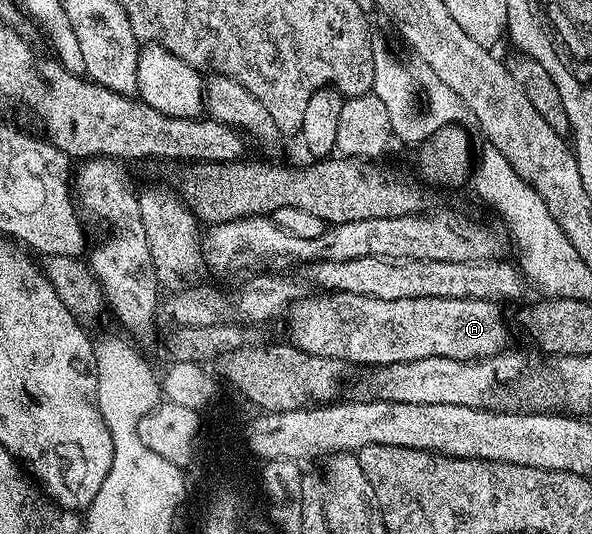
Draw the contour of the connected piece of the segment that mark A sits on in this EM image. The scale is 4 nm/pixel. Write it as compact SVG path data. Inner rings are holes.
M323 291L318 294L320 297L309 297L307 299L302 298L297 302L294 302L286 314L285 322L287 321L287 329L291 332L291 337L289 337L290 344L296 345L301 351L305 351L309 355L314 357L332 357L334 361L340 363L348 363L347 361L352 361L355 365L367 365L366 367L378 367L380 365L392 365L393 363L405 363L406 361L412 361L413 359L425 359L426 357L444 357L445 359L457 359L458 361L477 361L484 357L495 357L499 353L504 352L508 348L507 345L507 329L503 326L503 321L499 318L499 309L494 300L491 299L480 299L477 297L418 297L417 299L373 299L369 295L353 295L352 293L336 293L334 291Z

